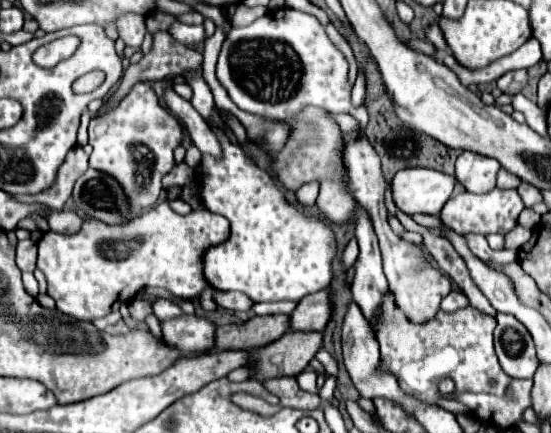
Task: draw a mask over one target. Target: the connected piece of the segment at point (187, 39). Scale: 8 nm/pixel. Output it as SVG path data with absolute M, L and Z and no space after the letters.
M175 21L175 23L169 27L169 35L171 35L175 41L183 43L185 47L189 47L189 49L197 49L197 45L199 45L199 43L205 43L205 39L207 39L203 25L185 25L185 23L181 23L181 21Z

